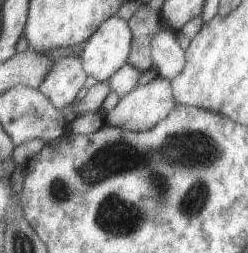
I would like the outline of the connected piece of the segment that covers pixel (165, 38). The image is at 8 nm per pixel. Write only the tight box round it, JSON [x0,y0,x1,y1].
[151,22,185,80]

